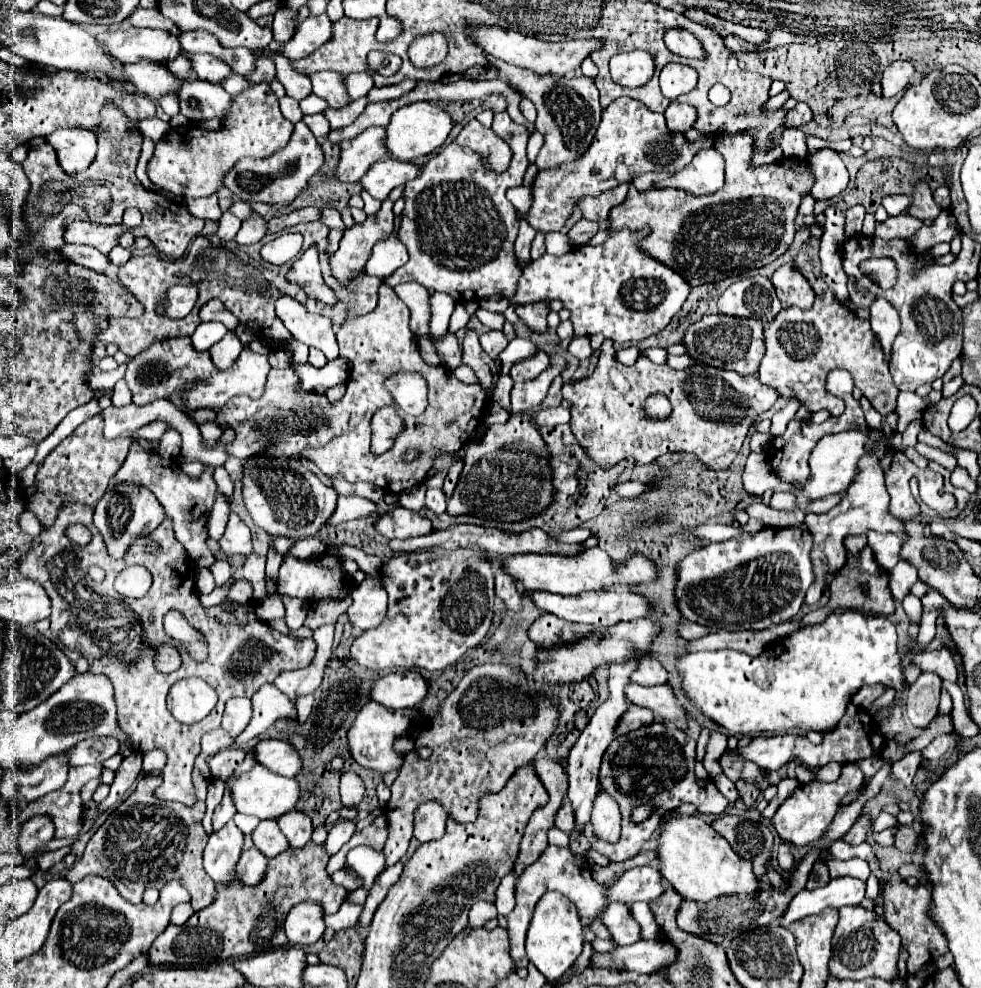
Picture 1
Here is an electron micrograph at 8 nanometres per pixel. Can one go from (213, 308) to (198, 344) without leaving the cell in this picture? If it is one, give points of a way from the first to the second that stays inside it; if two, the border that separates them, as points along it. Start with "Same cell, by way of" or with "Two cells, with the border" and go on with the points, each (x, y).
Two cells, with the border (201, 323), (219, 321), (222, 322), (230, 331)

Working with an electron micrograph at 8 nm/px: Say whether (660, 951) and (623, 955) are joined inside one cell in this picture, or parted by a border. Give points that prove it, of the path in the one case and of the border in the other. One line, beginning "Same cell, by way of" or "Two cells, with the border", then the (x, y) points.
Same cell, by way of (641, 949)

